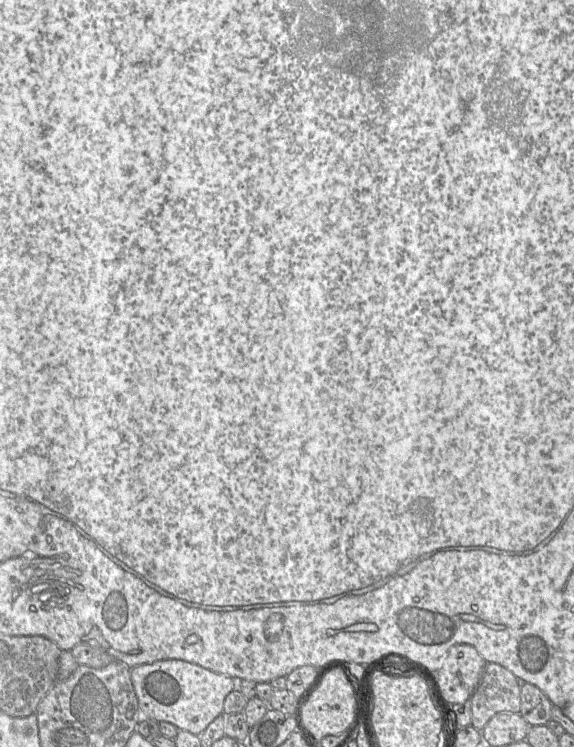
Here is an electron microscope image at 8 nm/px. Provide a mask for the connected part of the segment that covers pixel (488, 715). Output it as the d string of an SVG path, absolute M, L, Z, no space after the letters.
M489 662L469 701L471 703L471 725L482 731L487 722L499 712L520 713L521 681L507 668Z

